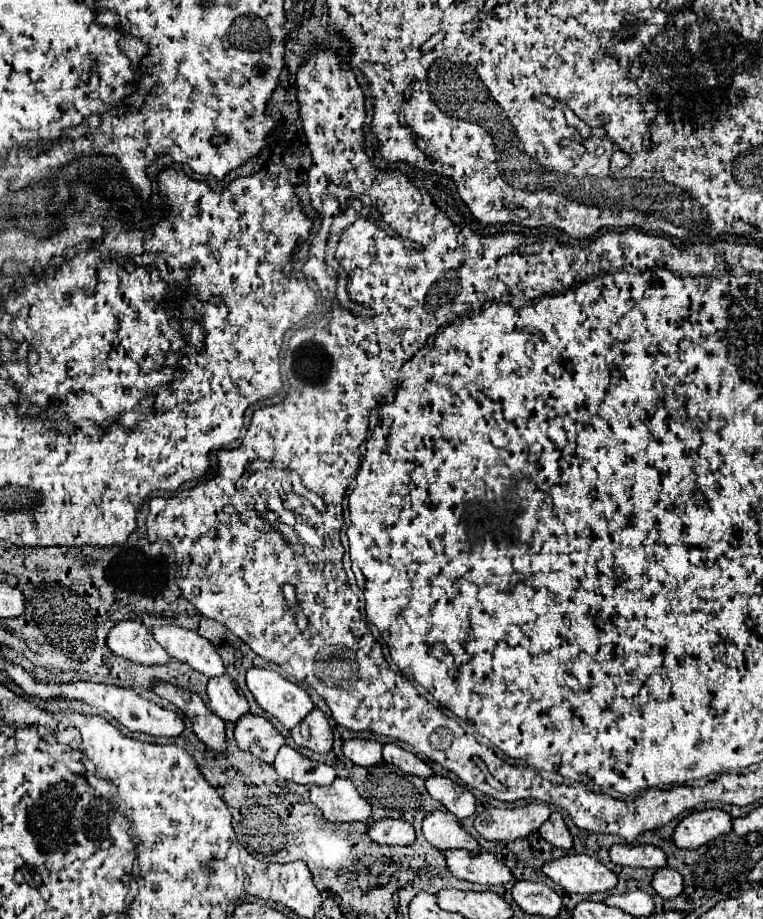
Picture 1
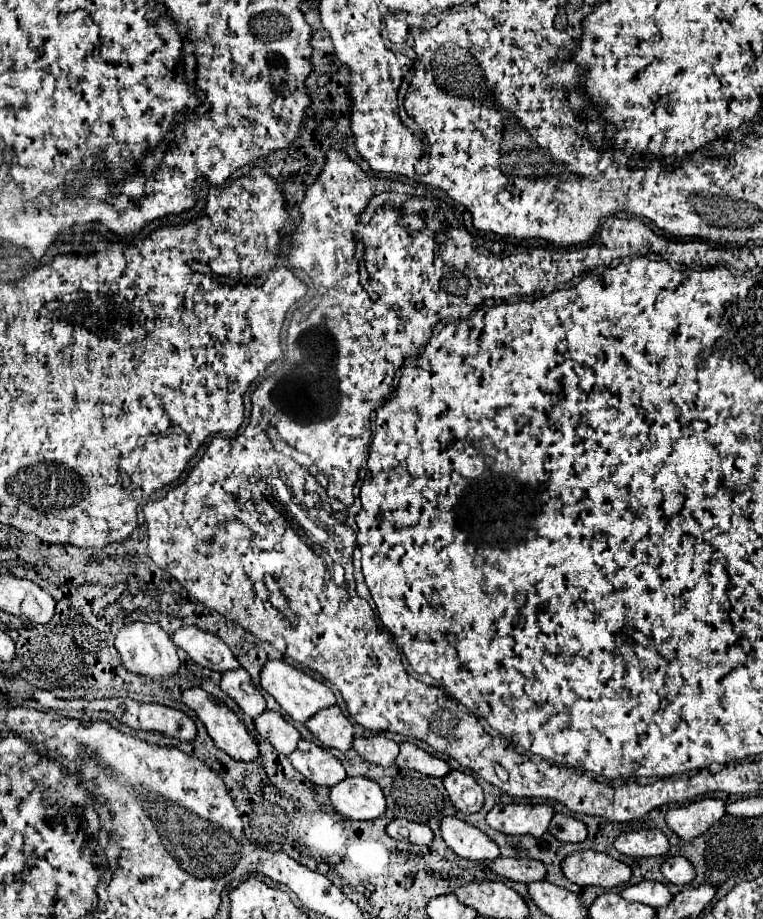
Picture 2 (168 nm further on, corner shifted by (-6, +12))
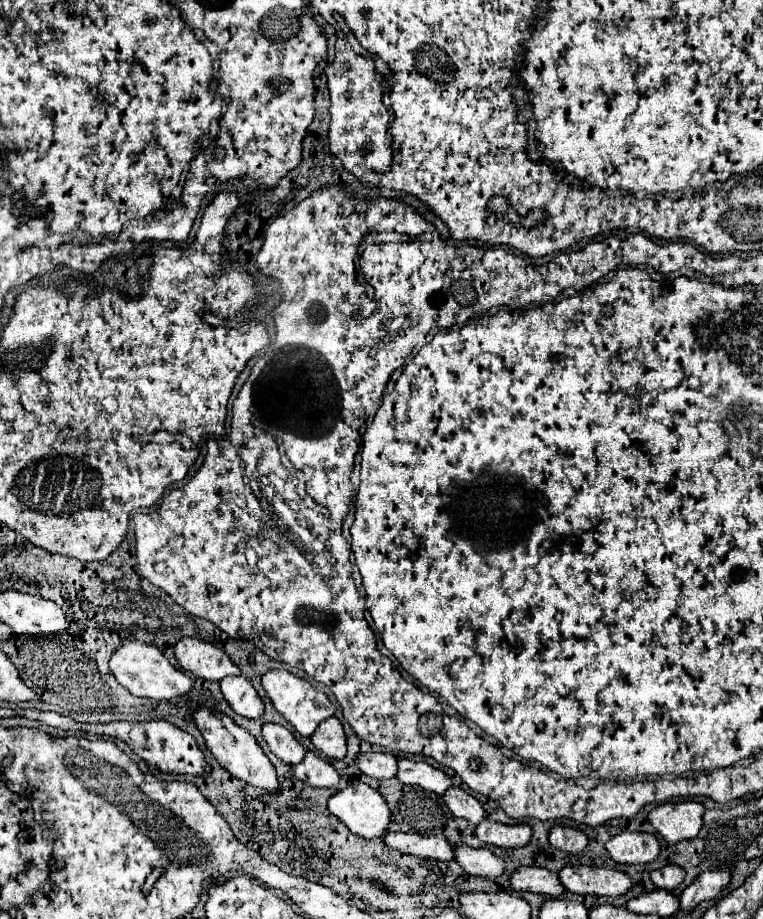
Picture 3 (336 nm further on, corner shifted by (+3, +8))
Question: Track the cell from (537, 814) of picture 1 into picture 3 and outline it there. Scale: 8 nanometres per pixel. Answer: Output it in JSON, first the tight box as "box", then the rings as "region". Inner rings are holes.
{"box":[476,819,532,849],"region":[[[484,819],[476,827],[476,837],[484,845],[494,845],[494,847],[504,847],[504,849],[524,847],[532,837],[532,829],[528,825],[502,825],[502,823]]]}

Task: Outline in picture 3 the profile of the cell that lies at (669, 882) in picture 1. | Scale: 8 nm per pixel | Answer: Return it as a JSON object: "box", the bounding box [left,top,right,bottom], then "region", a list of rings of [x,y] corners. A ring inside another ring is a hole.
{"box":[650,865,684,891],"region":[[[666,865],[662,869],[652,871],[650,879],[656,887],[666,889],[666,891],[674,891],[684,881],[684,869],[676,867],[676,865]]]}

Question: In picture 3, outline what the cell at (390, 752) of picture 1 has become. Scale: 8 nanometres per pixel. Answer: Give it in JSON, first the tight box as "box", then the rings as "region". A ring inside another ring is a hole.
{"box":[396,759,452,795],"region":[[[400,759],[396,777],[404,785],[418,785],[418,787],[422,787],[426,791],[436,793],[436,795],[444,795],[444,791],[452,787],[452,781],[444,771],[432,767],[432,765],[424,763],[424,761]]]}

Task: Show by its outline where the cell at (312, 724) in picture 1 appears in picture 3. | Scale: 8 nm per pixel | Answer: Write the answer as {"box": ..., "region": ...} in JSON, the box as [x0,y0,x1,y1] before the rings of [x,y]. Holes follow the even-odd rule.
{"box":[310,717,346,759],"region":[[[336,717],[322,721],[310,739],[324,757],[328,759],[346,757],[346,735],[344,735],[342,723]]]}

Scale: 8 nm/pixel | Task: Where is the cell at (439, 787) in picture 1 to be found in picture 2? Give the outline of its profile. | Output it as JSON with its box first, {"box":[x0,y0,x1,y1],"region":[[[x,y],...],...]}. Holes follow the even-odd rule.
{"box":[443,771,483,813],"region":[[[449,771],[443,777],[451,803],[461,813],[477,813],[483,807],[483,789],[473,775],[463,771]]]}

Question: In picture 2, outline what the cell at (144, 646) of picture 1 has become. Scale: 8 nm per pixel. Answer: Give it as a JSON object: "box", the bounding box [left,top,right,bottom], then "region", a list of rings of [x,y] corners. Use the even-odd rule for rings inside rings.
{"box":[115,621,179,677],"region":[[[135,621],[135,623],[129,623],[129,625],[123,625],[115,637],[115,647],[121,655],[121,661],[123,665],[129,669],[129,671],[135,671],[135,673],[143,673],[147,677],[167,677],[167,675],[173,675],[177,669],[179,669],[179,657],[177,657],[177,647],[175,643],[171,641],[171,637],[157,625],[157,623],[141,623],[141,621]]]}

